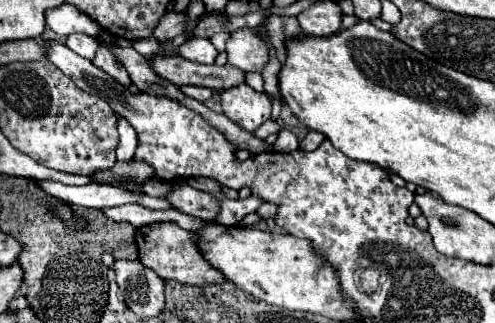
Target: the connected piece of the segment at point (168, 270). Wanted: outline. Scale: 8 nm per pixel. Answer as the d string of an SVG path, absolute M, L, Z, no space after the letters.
M153 222L137 230L135 234L137 246L139 246L139 260L155 270L165 280L177 280L181 284L193 284L193 286L207 286L207 284L221 284L225 282L225 276L207 264L203 252L199 252L197 234L191 230L183 230L175 222Z

